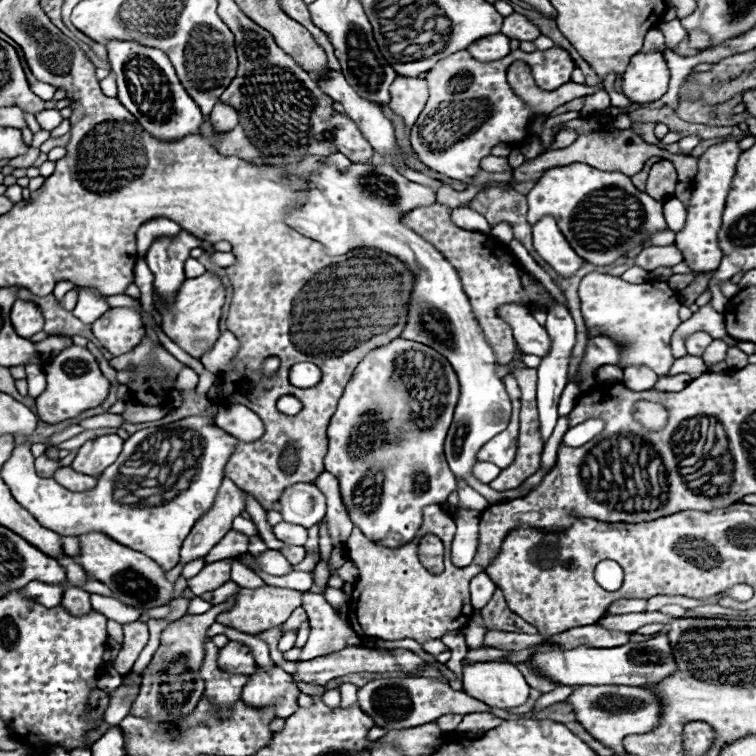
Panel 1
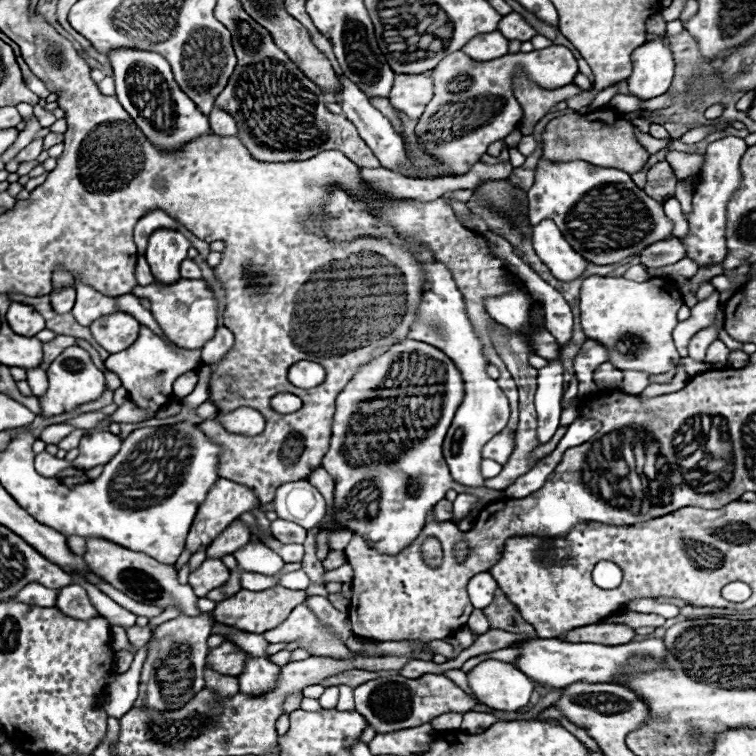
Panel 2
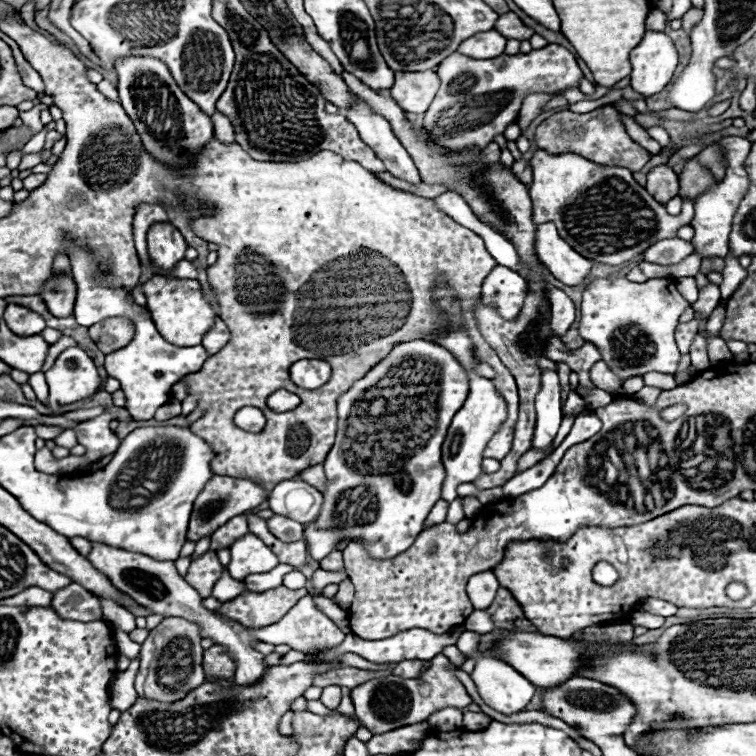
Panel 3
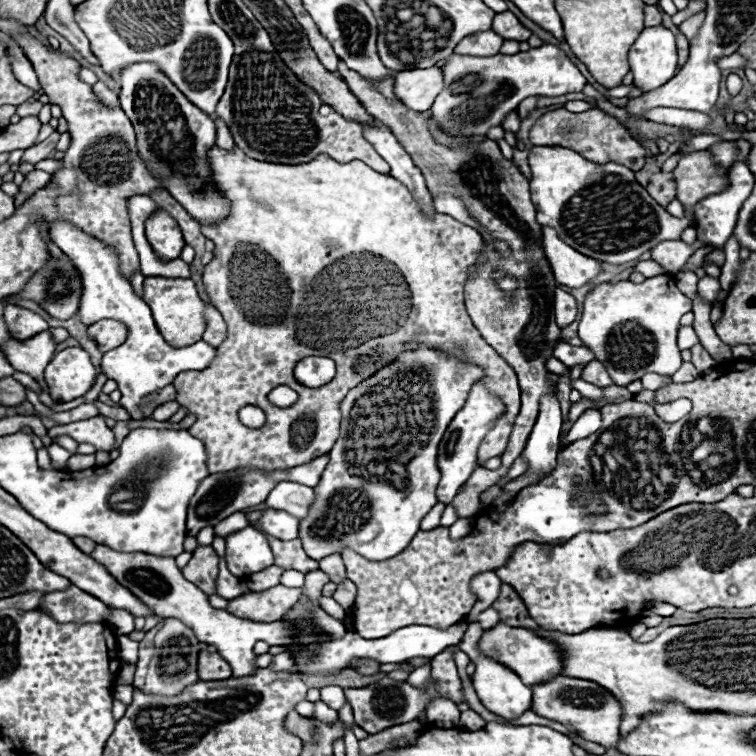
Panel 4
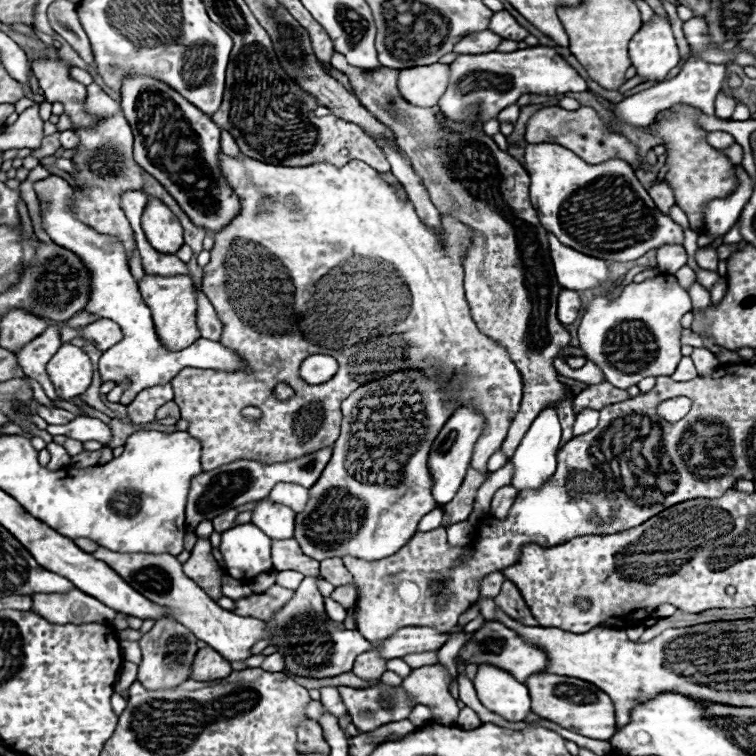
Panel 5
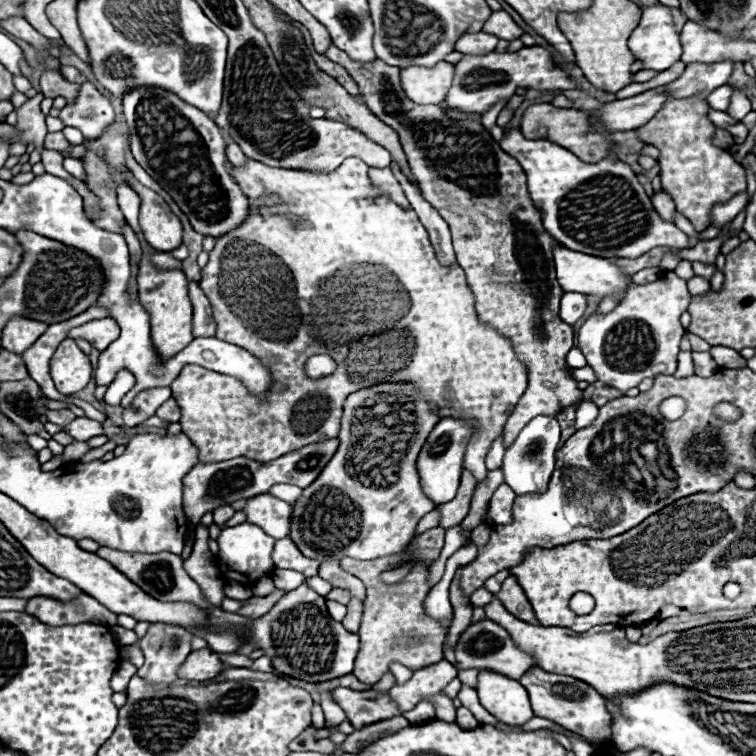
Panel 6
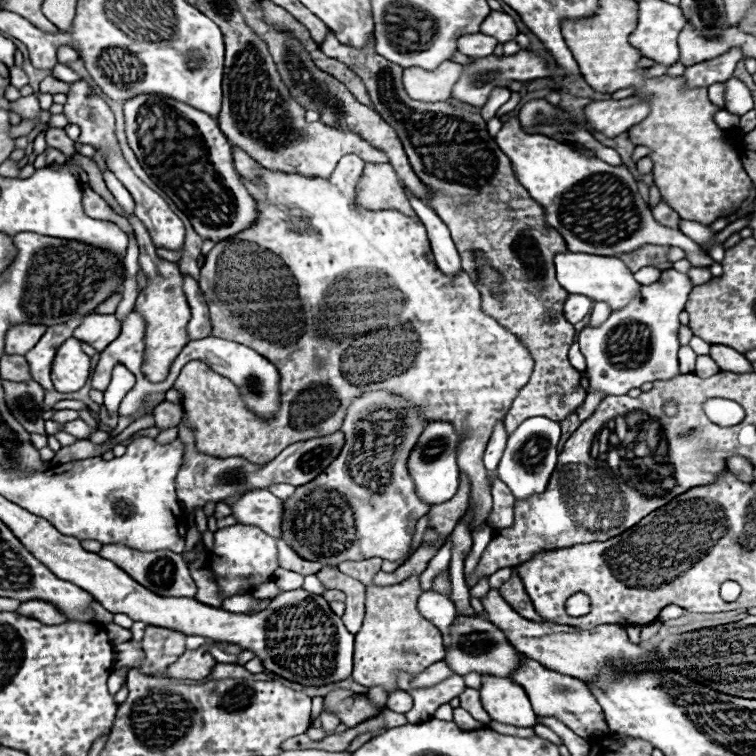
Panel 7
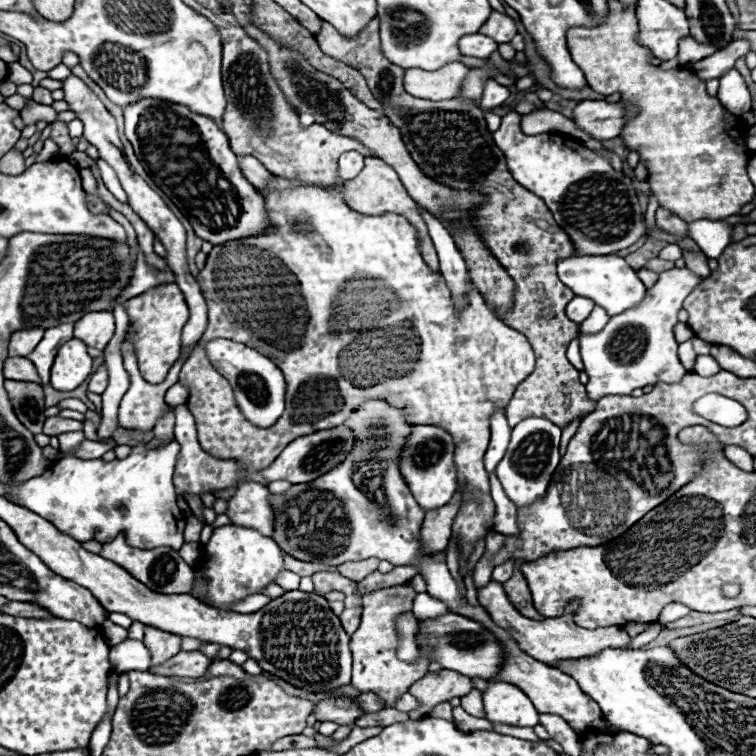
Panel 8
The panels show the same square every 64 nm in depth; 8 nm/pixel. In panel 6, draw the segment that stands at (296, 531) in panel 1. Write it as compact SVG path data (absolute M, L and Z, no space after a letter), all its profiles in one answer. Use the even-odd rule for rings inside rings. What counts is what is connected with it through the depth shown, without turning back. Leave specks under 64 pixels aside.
M260 494L250 498L244 512L248 514L250 524L260 526L274 540L286 538L290 532L292 506L270 494Z

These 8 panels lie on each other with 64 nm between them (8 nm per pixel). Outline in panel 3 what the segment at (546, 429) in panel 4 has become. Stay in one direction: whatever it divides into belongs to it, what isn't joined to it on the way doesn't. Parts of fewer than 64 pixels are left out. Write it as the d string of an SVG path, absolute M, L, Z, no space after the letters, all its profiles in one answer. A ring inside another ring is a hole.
M542 370L542 386L536 394L536 430L532 448L548 448L554 440L560 420L562 420L562 402L560 402L560 378L556 370Z

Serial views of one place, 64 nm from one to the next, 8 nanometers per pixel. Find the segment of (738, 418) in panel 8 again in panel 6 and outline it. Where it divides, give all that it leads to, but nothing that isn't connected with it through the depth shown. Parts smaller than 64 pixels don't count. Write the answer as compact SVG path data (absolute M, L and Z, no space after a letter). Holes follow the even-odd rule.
M718 404L714 408L714 412L716 412L716 416L720 416L724 420L736 420L738 418L738 410L732 404Z

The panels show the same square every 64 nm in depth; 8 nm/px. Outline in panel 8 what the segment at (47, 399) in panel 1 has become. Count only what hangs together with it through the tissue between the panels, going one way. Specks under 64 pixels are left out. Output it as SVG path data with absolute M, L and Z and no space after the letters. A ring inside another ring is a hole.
M68 340L60 346L58 356L52 364L52 386L60 392L76 390L92 372L92 358L86 352L86 344L82 340Z

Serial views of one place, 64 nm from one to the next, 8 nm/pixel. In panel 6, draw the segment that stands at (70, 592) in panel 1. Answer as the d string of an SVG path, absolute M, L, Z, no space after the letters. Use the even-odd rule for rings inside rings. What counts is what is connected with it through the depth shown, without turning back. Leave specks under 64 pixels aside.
M78 594L74 602L54 602L54 598L30 598L26 612L38 616L42 622L50 626L84 624L84 622L114 626L118 616L106 610L106 606L102 606L88 594Z

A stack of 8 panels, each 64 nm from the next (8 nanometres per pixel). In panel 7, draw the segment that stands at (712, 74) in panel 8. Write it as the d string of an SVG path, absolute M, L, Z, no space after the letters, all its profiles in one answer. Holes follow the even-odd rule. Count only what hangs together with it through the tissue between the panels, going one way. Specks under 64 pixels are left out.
M732 48L726 54L708 61L700 62L686 68L684 82L690 86L712 86L726 82L733 75L736 64L743 58L740 48Z

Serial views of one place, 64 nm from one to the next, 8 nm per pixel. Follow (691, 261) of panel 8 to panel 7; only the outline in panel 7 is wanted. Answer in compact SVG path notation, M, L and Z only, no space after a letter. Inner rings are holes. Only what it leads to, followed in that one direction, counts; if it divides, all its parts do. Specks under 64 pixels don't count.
M690 268L688 276L690 276L690 280L694 280L694 286L702 286L712 278L708 268Z

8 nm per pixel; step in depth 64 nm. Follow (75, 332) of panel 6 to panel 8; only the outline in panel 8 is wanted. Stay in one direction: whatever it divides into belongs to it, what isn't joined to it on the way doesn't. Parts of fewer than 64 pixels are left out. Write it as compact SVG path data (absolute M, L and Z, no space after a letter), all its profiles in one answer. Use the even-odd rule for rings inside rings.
M90 312L82 316L74 326L74 338L86 342L92 348L104 350L114 336L114 316L112 312Z

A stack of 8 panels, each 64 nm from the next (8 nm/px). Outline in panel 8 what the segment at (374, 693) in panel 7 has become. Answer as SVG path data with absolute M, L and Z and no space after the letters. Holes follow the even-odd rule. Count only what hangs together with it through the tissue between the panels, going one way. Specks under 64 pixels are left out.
M374 693L360 694L357 697L357 704L364 712L377 712L383 708L378 696Z

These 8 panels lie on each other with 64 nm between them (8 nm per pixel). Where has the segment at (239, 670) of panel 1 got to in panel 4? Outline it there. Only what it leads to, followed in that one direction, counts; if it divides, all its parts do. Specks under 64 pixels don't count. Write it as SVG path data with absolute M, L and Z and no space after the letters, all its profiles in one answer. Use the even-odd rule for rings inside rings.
M208 646L206 650L200 652L198 658L198 674L202 680L222 680L232 676L230 664L214 650L214 646Z

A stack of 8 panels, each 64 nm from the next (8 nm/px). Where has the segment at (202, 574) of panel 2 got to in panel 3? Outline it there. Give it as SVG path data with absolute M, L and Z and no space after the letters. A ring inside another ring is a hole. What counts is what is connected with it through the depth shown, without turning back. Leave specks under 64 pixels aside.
M208 550L204 556L200 556L190 564L186 582L190 582L190 586L194 586L198 594L202 594L202 598L208 598L212 594L214 584L220 580L222 572L224 566L218 562L218 556Z

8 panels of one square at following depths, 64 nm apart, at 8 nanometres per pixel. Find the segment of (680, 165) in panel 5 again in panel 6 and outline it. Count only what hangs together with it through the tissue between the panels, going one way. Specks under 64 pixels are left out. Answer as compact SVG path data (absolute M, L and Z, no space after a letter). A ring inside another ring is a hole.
M700 98L668 100L662 110L642 128L638 138L660 148L662 188L672 196L676 210L682 212L698 232L710 224L710 212L716 202L726 202L746 190L746 172L728 150L712 144L714 124L708 120L708 104Z

